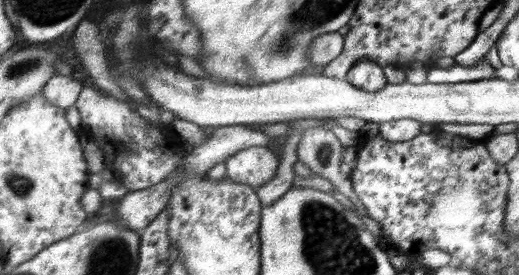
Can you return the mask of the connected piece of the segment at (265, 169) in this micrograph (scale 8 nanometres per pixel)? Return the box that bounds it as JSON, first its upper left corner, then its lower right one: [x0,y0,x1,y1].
[225,146,280,189]

